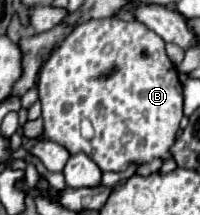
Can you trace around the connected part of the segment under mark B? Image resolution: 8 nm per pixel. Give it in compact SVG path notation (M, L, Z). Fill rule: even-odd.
M92 18L78 24L44 64L38 80L38 98L42 104L46 138L64 146L70 154L84 152L102 172L124 172L130 164L144 164L154 158L172 158L170 146L176 142L176 132L180 130L180 120L184 117L182 84L176 66L164 52L164 40L136 20ZM82 118L88 118L94 126L94 136L90 140L80 134Z

